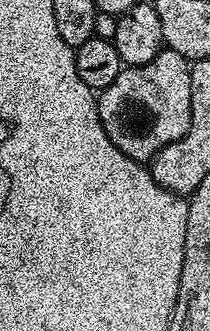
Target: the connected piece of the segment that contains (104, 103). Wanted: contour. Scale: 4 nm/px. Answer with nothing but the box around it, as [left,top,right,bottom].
[97,48,191,164]

